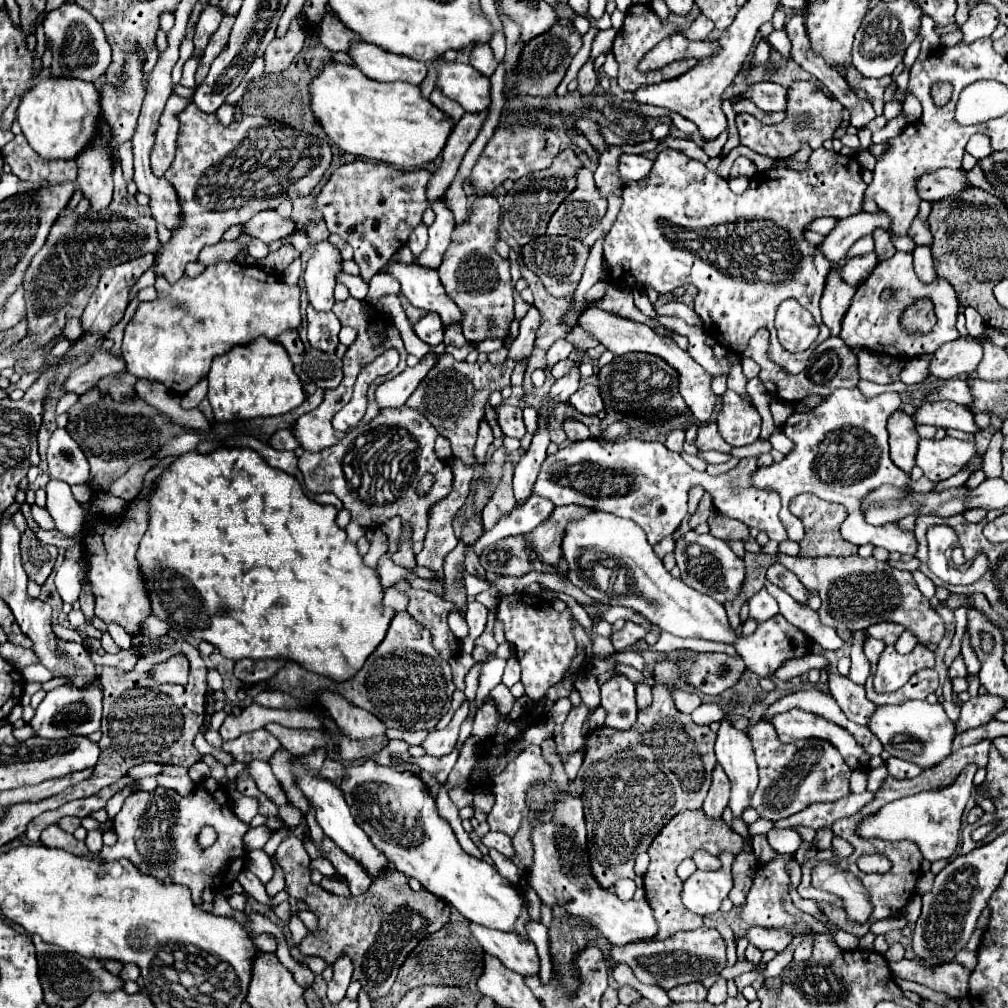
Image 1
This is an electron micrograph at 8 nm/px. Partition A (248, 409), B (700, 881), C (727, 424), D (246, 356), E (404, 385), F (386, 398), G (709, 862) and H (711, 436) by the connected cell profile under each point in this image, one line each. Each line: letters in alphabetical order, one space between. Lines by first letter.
A D
B
C
E F
G
H

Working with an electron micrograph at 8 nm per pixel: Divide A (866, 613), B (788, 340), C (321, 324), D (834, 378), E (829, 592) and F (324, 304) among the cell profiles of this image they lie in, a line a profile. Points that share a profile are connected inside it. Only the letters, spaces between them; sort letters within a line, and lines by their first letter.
A E
B
C
D
F

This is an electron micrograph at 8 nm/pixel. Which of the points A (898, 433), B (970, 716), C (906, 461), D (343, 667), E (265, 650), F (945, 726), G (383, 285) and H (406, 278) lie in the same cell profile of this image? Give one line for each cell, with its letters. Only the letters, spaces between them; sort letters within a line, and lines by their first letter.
A C
B
D E
F
G
H

